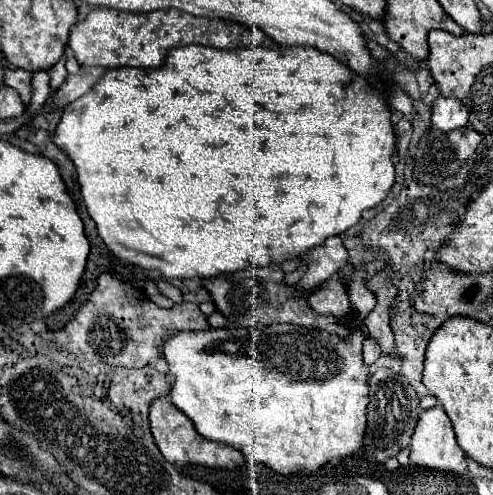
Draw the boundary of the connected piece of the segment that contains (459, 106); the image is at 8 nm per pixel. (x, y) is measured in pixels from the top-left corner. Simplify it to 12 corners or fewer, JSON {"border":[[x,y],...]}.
{"border":[[437,98],[431,124],[439,130],[467,126],[469,110],[455,98]]}

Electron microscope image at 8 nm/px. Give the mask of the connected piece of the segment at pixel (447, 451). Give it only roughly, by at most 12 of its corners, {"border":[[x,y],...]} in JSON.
{"border":[[441,404],[421,412],[411,438],[417,466],[467,474]]}

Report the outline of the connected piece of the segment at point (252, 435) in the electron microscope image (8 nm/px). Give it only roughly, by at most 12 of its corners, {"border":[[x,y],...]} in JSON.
{"border":[[367,328],[177,332],[171,402],[281,476],[361,458]]}

